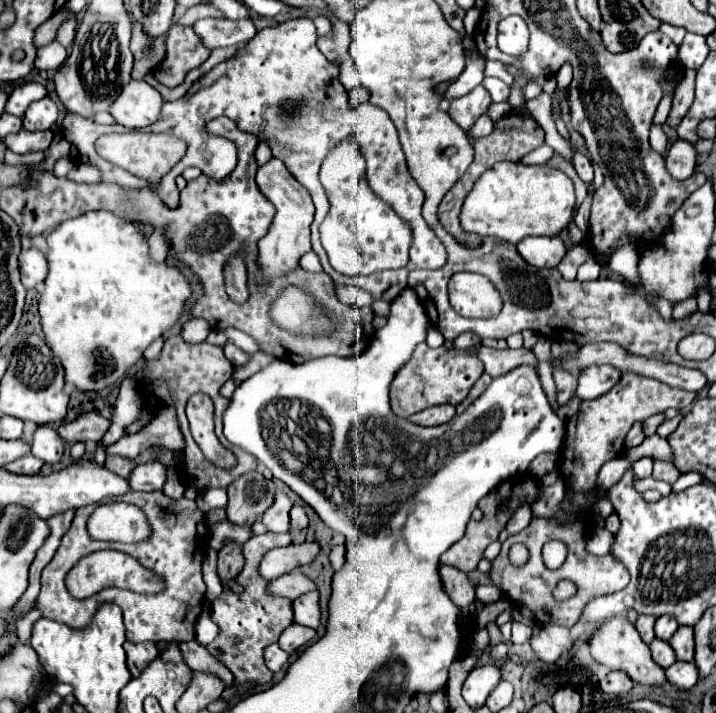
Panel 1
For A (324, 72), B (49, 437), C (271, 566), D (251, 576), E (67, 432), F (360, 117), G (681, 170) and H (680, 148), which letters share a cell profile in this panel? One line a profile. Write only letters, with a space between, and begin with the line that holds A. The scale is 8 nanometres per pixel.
A F
B
C
D
E
G H

